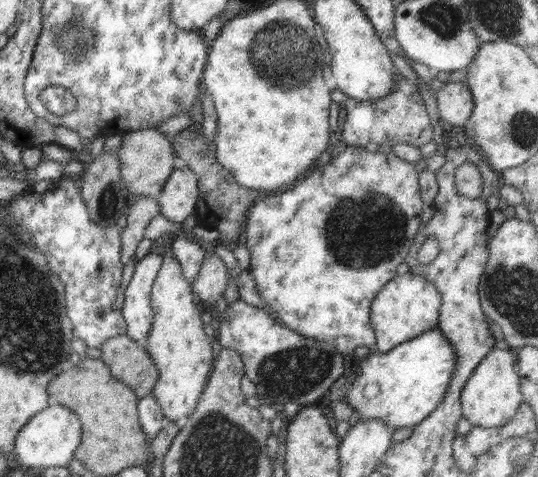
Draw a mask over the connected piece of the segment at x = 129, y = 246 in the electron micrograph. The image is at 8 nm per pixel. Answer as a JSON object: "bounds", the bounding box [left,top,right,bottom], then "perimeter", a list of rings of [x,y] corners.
{"bounds":[121,195,160,266],"perimeter":[[[136,195],[136,202],[127,208],[127,225],[121,234],[121,262],[122,266],[128,265],[139,249],[138,244],[144,238],[150,220],[160,215],[160,206],[157,198],[147,195]]]}

